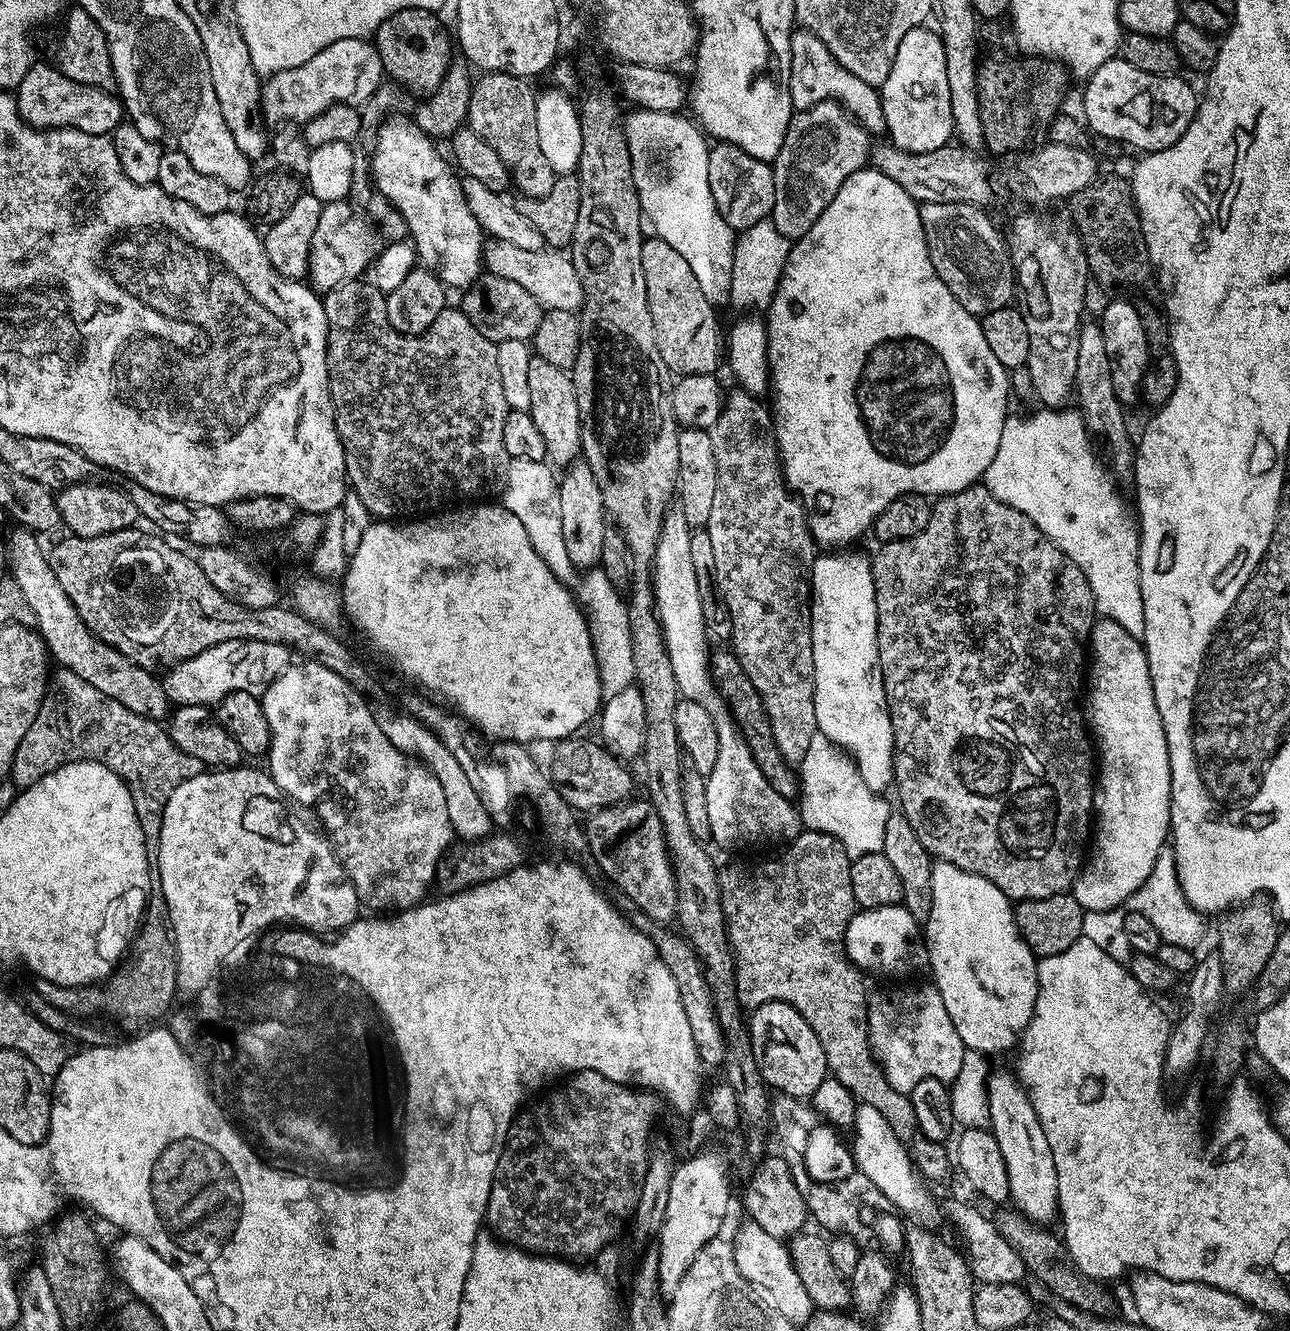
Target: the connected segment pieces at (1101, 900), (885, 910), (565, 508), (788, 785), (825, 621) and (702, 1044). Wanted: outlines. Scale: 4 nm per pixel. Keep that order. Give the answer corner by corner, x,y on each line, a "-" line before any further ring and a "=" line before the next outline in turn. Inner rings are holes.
1097,619
1090,637
1090,672
1091,668
1092,697
1088,700
1088,708
1086,704
1086,724
1098,749
1098,779
1092,793
1095,832
1090,855
1070,889
1070,895
1084,907
1085,912
1110,911
1127,905
1150,870
1154,870
1154,862
1161,859
1160,847
1169,843
1172,827
1170,754
1166,746
1166,730
1154,702
1154,686
1150,682
1150,666
1143,643
1118,626
1118,622
=
903,903
894,906
882,906
881,908
865,908
857,911
844,931
844,948
848,951
848,959
861,970
869,968
872,972
892,972
899,964
904,964
916,952
916,940
921,939
922,932
918,922
910,915
=
573,462
563,469
558,487
558,510
562,513
562,538
566,541
566,554
570,554
573,568
591,569
599,565
602,558
602,541
606,539
606,530
610,526
610,517
604,511
602,490
598,490
594,470
590,470
590,466
583,462
=
725,650
717,656
715,653
711,657
710,667
716,688
723,696
728,711
732,713
736,727
743,732
746,746
750,746
750,754
754,754
754,762
758,762
758,768
762,770
762,774
766,774
770,786
774,786
778,794
782,794
787,800
795,801
800,795
800,777
797,769
782,758
782,750
778,750
778,742
774,742
774,734
770,730
770,718
766,714
766,706
758,690
754,690
754,682
750,682
750,678
744,673
731,651
=
832,550
817,555
810,583
812,586
812,649
814,650
814,714
819,732
830,742
843,748
862,774
862,782
877,794
893,783
892,747
894,730
888,713
888,703
882,682
876,645
876,595
872,562
856,550
=
664,934
660,938
657,937
657,952
679,986
679,997
682,998
683,1010
686,1013
686,1018
689,1019
694,1042
698,1046
701,1063
707,1067
708,1065
721,1067
727,1061
727,1041
720,1027
717,1026
715,1008
709,984
705,980
703,965
691,945
681,935
674,934

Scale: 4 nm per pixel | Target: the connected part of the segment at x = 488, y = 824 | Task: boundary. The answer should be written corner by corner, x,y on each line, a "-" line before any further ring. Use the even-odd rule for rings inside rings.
377,707
375,714
378,726
382,730
382,734
386,734
386,738
390,738
390,742
394,742
394,746
398,750
402,750
408,756
415,756
421,764
428,767
434,774
434,778
438,778
438,783
442,786
442,794
446,794
446,810
450,813
453,833
459,839
461,836
461,841
464,842
481,841
493,835
494,825
491,816
482,806
482,800
478,798
477,791
466,778
466,772
462,770
461,763
450,754
450,751
446,750
446,746
426,725
403,711
396,708
395,710

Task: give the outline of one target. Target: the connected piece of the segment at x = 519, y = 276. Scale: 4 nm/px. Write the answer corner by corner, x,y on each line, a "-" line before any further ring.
492,240
484,249
487,271
516,282
543,305
545,309
557,308
576,312
584,307
584,287
574,270
571,259
560,250
522,250
510,242

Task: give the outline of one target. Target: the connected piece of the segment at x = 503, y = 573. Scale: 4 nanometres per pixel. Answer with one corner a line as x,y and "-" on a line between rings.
476,502
461,508
464,508
461,512
444,510
427,518
412,518
404,523
372,522
358,550
349,559
348,571
342,577
344,615
372,643
374,651
381,652
406,679
413,680
413,685
439,698
464,716
481,737
489,736
487,739
492,742
512,740
527,746
532,744
531,740
555,742
575,737
579,733
576,731
592,715
593,719
602,707
602,675
596,664
597,645
594,643
589,617
574,592
568,589
571,587
559,580
550,566
546,566
546,562
542,562
538,550
534,550
530,542
530,534
526,534
526,526
522,526
522,522
518,522
518,518
514,518
514,514
510,514
503,503

